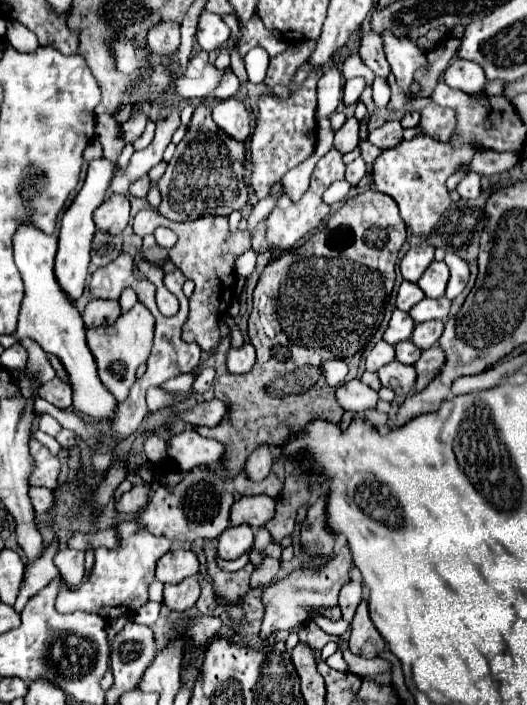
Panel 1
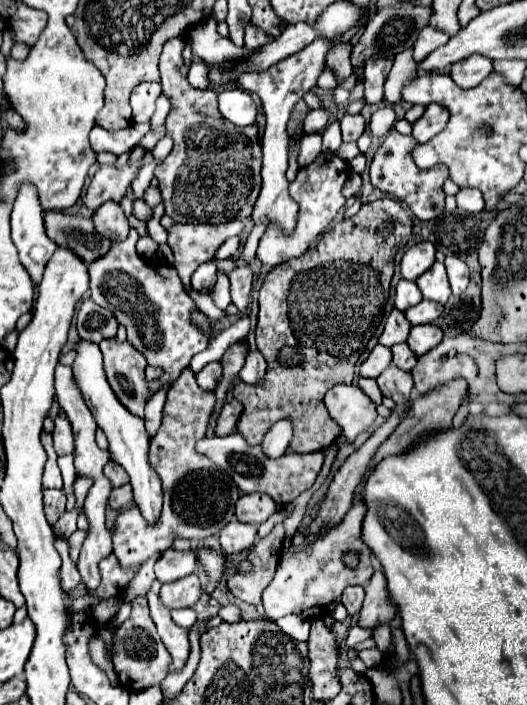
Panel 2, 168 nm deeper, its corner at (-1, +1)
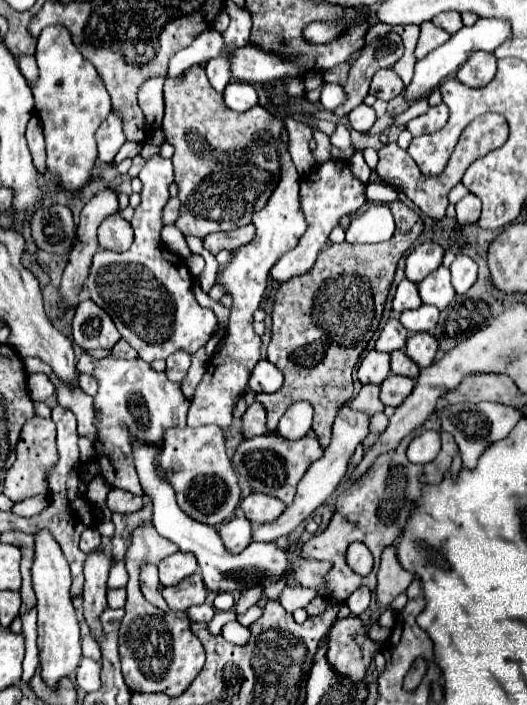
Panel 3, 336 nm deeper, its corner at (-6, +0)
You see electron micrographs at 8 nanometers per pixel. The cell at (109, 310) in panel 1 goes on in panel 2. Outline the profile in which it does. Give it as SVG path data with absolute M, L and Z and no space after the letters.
M91 299L83 301L77 313L77 333L83 341L101 343L117 335L117 319L111 311L99 307Z

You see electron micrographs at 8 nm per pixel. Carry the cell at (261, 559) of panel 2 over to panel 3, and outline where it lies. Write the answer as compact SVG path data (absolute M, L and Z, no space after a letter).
M254 586L250 590L242 590L238 602L236 602L236 612L246 612L250 606L258 604L258 600L262 598L262 586Z

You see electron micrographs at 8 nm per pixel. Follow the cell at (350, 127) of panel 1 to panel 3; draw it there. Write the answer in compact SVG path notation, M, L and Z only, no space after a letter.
M360 104L358 108L354 108L354 110L348 114L348 118L350 118L350 126L352 126L354 130L358 130L358 132L368 132L370 126L374 124L374 120L376 120L376 114L374 114L374 110L372 110L370 106Z

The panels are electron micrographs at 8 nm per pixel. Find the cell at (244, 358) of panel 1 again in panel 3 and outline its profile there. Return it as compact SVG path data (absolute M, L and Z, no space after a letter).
M260 360L252 370L248 380L248 388L254 392L276 392L282 386L282 376L274 364L268 360Z

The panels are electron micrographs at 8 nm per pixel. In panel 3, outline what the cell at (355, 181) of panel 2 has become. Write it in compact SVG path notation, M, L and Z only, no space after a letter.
M376 182L376 184L366 184L364 196L370 202L393 202L398 198L398 192L382 182Z

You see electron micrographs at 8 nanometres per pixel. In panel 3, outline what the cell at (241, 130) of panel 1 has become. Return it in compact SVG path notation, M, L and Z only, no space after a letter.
M234 80L224 90L224 102L234 112L246 112L258 104L258 94L252 84Z

